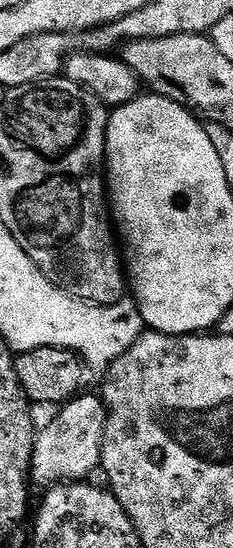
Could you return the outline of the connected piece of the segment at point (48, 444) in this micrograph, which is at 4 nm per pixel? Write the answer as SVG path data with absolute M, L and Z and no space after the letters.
M80 394L70 403L62 404L59 411L47 424L38 428L35 437L35 448L33 449L33 461L31 462L31 479L36 484L47 483L74 483L91 477L94 471L100 470L103 461L103 438L105 437L105 425L107 424L107 405L98 394Z

